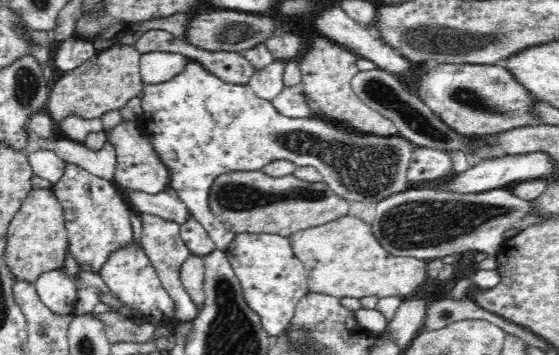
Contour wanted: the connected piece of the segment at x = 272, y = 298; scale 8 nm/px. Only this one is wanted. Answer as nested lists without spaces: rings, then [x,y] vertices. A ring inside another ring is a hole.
[[[246,232],[237,234],[224,252],[240,280],[245,302],[262,319],[264,330],[277,337],[289,327],[297,303],[309,292],[306,268],[293,252],[289,239],[273,232]]]

